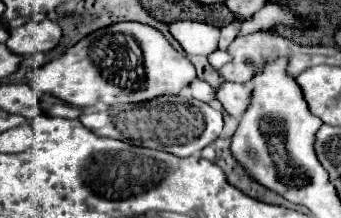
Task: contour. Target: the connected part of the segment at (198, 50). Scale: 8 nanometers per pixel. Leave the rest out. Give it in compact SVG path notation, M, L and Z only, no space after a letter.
M176 21L168 25L168 31L188 55L208 55L218 49L220 31L212 25L196 21Z

